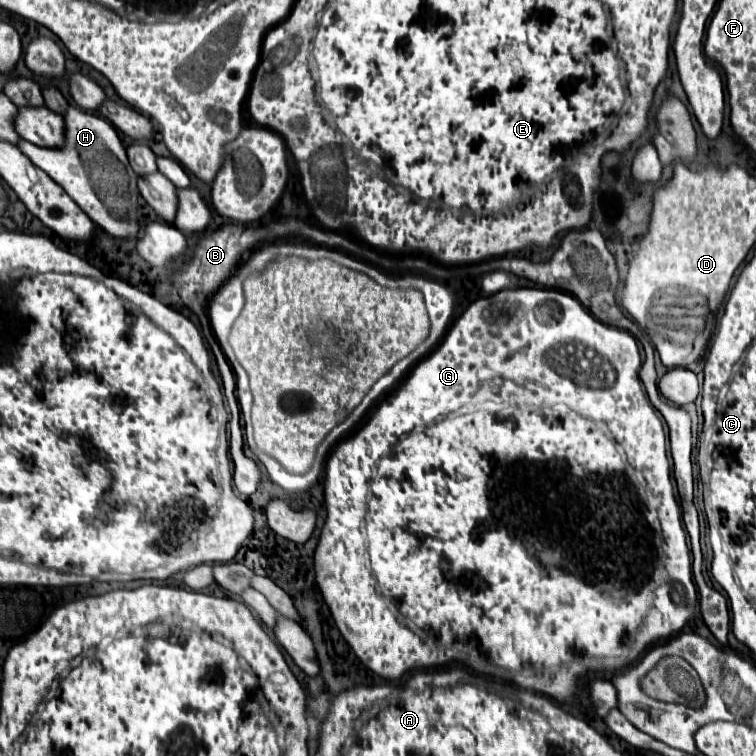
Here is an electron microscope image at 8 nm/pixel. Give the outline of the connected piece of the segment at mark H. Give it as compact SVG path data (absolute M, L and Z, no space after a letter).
M68 105L64 113L64 125L62 147L38 147L20 139L18 145L22 153L28 155L36 167L46 171L94 223L114 237L136 239L140 235L136 173L126 159L126 149L114 125L104 117L98 117L96 113L76 105Z

